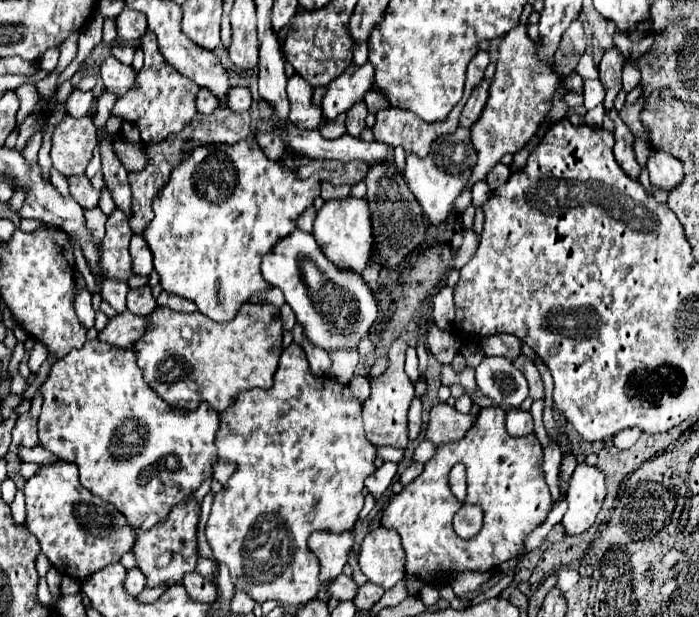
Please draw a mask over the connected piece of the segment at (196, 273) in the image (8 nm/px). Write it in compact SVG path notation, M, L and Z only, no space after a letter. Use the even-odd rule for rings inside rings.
M248 136L234 146L208 144L184 152L180 164L170 172L168 182L160 188L152 204L154 218L142 232L154 254L154 270L160 276L162 288L192 300L204 316L210 316L216 322L232 320L240 304L248 302L252 294L272 288L260 272L260 260L272 252L276 242L294 232L298 216L312 206L318 194L320 180L316 180L316 176L298 180L280 162L268 160L254 136Z

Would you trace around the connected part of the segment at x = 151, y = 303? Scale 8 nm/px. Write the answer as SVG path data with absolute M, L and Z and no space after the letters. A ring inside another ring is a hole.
M142 286L128 292L128 310L136 316L146 316L156 308L156 300L152 296L150 286Z

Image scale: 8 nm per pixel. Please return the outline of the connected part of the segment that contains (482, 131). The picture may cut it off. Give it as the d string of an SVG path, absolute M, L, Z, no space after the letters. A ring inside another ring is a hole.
M518 24L512 28L498 44L496 74L490 84L488 102L480 114L480 120L470 128L472 144L478 152L478 164L468 186L486 178L492 166L508 152L518 152L538 130L552 108L552 98L560 84L558 74L538 58L540 44L528 36L528 24Z

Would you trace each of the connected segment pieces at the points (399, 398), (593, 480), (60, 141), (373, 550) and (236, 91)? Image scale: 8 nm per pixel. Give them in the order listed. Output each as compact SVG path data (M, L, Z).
M396 340L390 350L388 350L390 366L384 374L376 376L370 380L372 384L372 394L368 402L362 408L362 418L364 418L364 430L366 436L372 444L378 446L394 446L394 448L404 448L408 444L408 430L406 430L406 412L412 400L412 380L404 372L404 360L406 360L406 350L400 350L400 340Z
M586 462L578 464L566 492L568 510L562 518L566 534L582 534L588 530L600 512L604 496L604 472L596 466L588 466Z
M66 114L52 134L54 168L64 176L84 174L96 146L94 122L88 116L72 118Z
M382 526L370 532L362 542L360 568L372 584L382 586L384 590L392 588L406 576L400 536Z
M234 86L228 90L228 100L224 102L230 110L234 112L246 112L252 104L252 96L250 96L250 90L248 88L240 88L240 86Z

